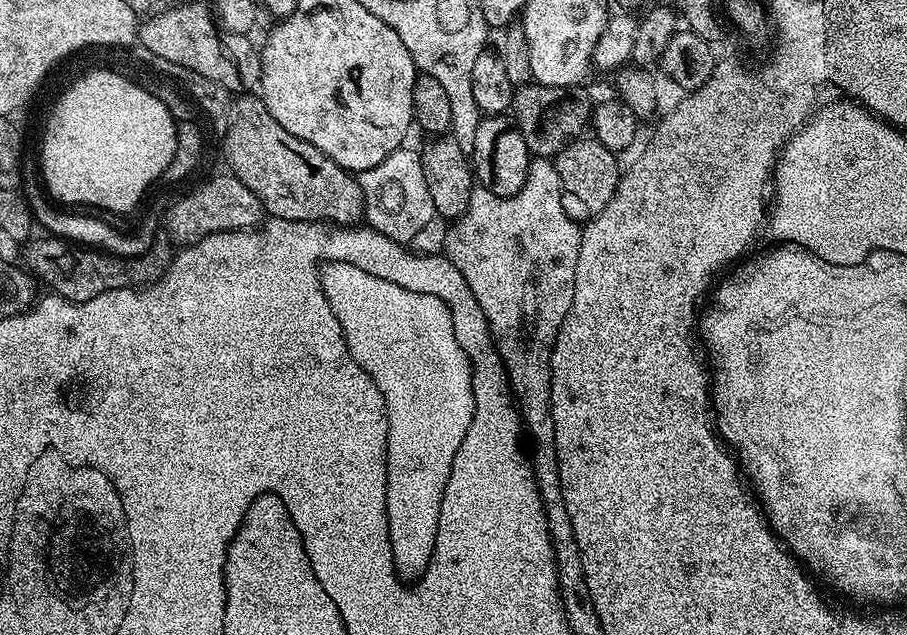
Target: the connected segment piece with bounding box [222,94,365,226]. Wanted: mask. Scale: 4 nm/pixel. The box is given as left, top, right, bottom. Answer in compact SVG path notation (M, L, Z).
M240 94L231 101L228 122L222 129L222 135L224 135L224 156L228 159L229 166L232 167L229 168L231 175L239 178L260 199L260 204L269 217L277 220L315 220L317 222L331 222L337 226L352 226L365 215L363 193L359 188L357 177L349 172L347 168L338 166L326 154L322 154L322 150L318 150L318 146L310 146L310 142L306 142L302 138L290 134L290 130L286 130L286 126L279 124L266 110L264 101L260 99L259 95Z

